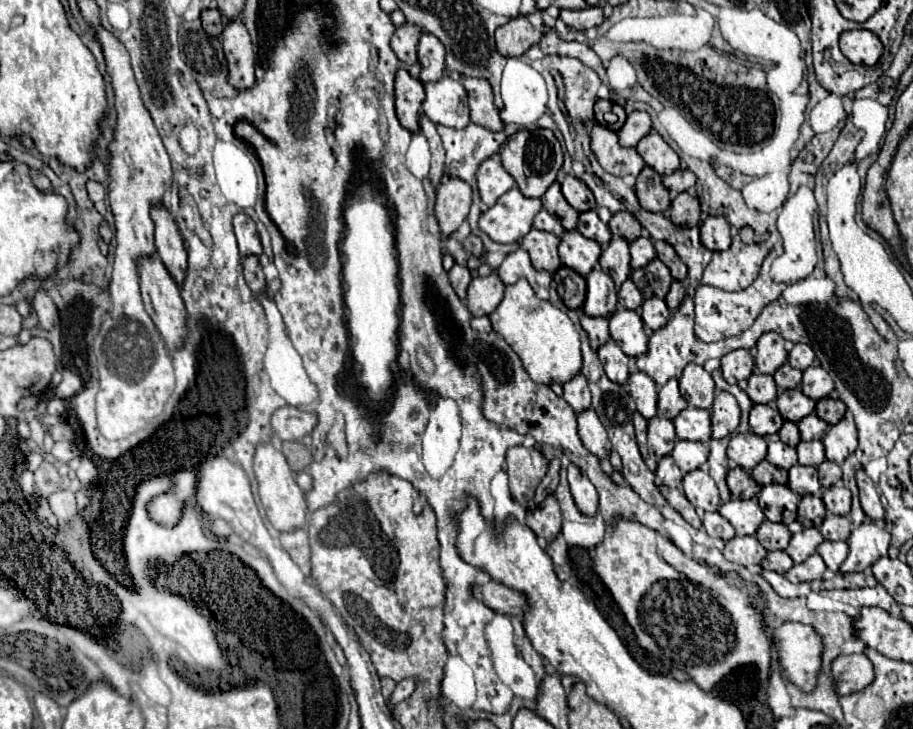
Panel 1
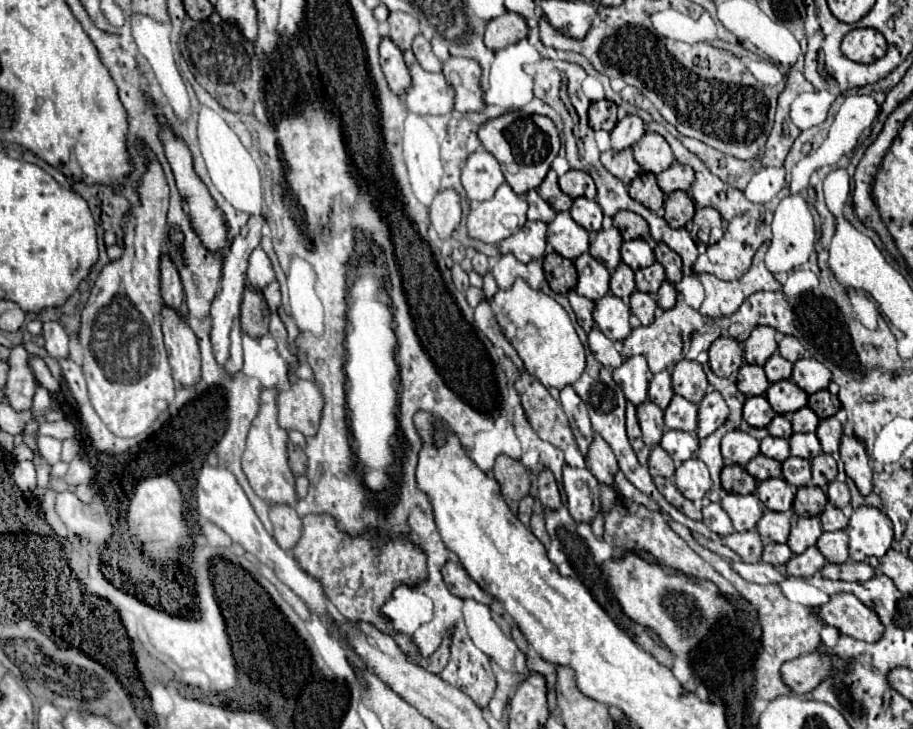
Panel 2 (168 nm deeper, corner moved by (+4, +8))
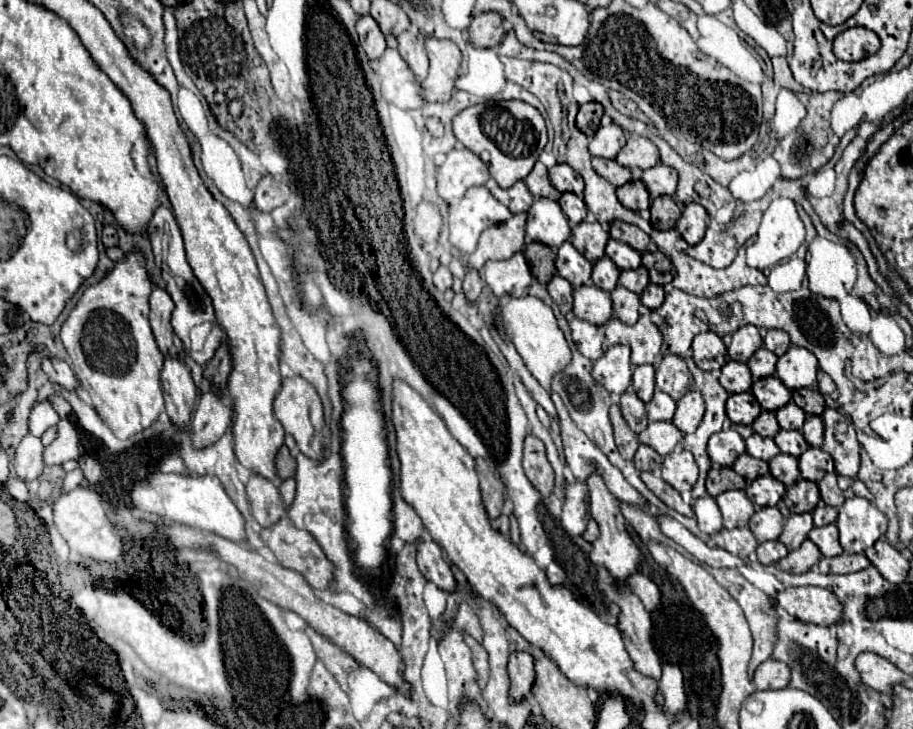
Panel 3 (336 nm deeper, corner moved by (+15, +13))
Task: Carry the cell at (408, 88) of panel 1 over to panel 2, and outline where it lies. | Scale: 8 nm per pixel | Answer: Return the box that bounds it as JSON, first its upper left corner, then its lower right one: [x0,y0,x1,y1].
[380,38,410,94]

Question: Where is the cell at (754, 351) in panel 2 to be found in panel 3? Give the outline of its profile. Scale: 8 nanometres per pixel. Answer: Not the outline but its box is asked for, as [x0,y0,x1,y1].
[729,325,763,363]

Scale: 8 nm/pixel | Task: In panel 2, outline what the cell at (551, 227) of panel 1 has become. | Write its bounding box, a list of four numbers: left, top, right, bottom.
[524,190,556,222]

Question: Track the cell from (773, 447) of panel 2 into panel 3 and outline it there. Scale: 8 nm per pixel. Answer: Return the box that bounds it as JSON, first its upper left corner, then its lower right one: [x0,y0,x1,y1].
[747,433,779,461]

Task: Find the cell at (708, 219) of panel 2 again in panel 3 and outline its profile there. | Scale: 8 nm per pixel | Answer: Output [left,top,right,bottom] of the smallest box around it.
[679,203,707,245]

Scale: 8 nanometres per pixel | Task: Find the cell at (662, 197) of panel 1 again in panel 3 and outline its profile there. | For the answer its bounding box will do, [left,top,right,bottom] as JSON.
[617,179,649,211]

